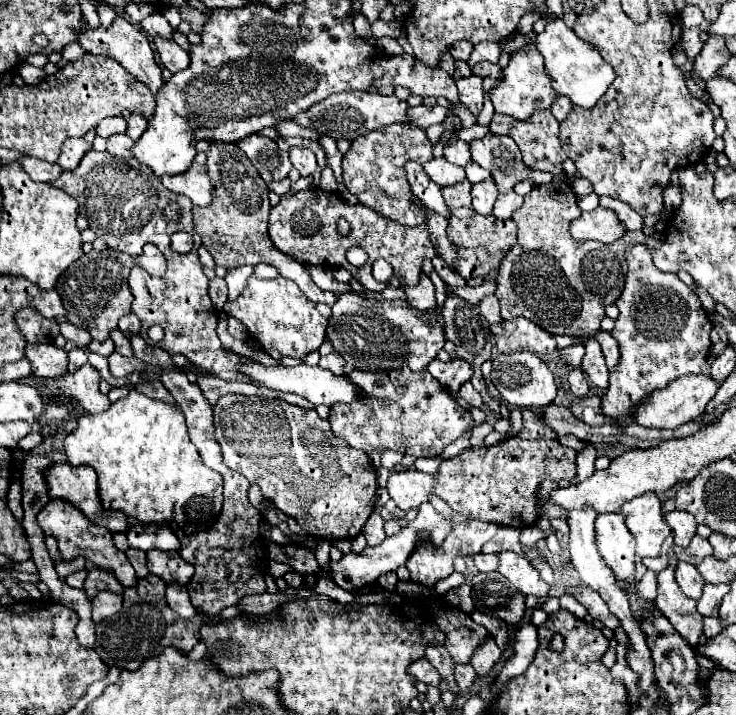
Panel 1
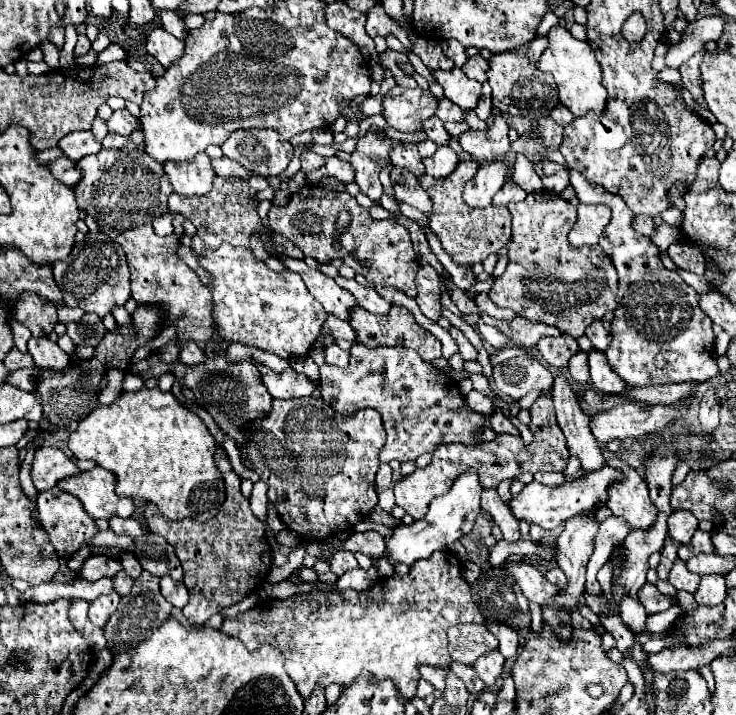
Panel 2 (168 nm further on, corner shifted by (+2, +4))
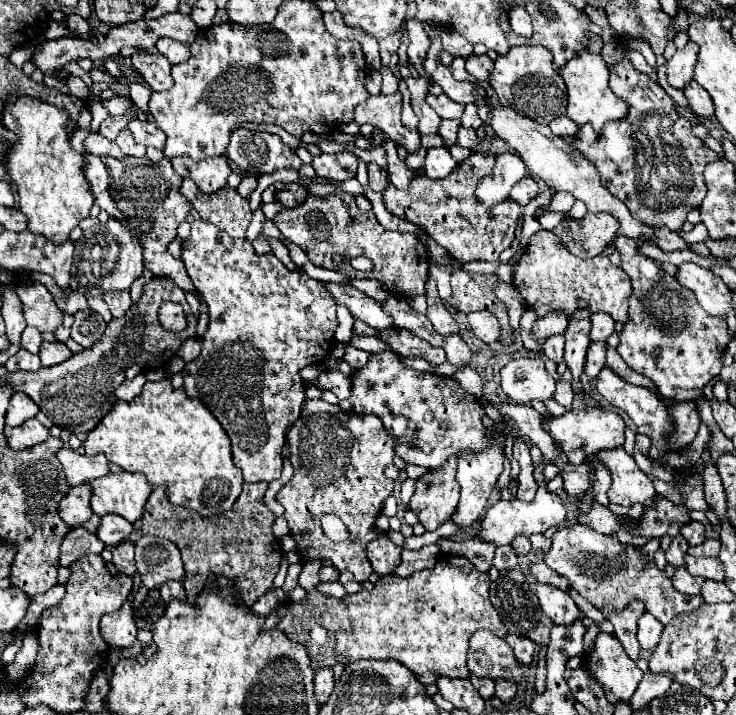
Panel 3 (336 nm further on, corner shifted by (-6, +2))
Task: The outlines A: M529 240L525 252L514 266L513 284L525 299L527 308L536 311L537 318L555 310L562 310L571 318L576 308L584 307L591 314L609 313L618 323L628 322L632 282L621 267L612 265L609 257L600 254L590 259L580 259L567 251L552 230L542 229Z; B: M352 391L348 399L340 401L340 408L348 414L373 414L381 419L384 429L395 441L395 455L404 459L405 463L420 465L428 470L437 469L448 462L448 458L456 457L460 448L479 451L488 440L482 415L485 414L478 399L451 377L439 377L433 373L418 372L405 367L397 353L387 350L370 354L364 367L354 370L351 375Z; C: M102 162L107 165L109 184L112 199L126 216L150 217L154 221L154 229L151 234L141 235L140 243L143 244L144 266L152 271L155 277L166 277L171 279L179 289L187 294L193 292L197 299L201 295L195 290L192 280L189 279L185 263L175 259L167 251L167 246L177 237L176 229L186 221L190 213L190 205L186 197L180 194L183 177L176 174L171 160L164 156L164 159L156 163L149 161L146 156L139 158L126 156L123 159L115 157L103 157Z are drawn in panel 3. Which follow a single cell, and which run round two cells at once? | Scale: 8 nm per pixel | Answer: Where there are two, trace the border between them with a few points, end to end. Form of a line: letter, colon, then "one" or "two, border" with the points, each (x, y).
A: one
B: one
C: one

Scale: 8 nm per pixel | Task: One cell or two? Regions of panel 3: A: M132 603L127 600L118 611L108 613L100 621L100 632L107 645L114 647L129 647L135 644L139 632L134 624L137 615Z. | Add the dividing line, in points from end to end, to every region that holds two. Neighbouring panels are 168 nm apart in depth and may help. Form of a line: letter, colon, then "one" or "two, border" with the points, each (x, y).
A: one

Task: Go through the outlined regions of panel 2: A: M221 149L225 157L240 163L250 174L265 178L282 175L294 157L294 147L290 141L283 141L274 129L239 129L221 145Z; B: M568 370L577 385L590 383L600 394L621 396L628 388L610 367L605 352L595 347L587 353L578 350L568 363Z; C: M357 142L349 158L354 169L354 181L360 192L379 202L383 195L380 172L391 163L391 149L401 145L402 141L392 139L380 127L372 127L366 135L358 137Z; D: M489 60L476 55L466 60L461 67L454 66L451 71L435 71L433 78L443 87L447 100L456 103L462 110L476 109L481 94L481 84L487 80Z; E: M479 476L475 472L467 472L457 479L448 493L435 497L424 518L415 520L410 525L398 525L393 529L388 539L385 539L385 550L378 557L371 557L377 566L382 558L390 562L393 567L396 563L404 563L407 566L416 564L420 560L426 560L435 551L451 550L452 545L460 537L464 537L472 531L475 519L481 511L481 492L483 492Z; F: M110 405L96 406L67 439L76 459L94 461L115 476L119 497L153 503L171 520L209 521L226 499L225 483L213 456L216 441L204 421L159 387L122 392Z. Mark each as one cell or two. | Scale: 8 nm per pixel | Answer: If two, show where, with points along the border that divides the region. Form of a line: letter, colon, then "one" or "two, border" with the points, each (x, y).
A: one
B: two, border (587, 353), (588, 368), (590, 382)
C: one
D: two, border (461, 67), (468, 76), (481, 83)
E: one
F: one

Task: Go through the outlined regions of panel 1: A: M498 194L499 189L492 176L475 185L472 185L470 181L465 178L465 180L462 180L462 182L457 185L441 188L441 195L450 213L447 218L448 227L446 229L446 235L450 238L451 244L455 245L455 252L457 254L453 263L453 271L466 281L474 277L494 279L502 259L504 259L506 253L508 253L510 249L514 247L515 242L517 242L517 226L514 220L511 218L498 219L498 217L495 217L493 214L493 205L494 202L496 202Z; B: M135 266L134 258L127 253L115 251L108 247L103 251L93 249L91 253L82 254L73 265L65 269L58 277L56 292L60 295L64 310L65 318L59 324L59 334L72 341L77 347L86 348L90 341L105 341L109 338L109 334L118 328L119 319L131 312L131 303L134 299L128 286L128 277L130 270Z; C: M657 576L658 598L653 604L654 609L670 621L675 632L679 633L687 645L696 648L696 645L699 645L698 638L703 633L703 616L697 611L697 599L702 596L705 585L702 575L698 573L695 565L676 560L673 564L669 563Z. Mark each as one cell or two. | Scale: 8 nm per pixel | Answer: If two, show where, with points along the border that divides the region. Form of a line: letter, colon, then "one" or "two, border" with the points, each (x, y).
A: two, border (472, 185), (470, 188), (471, 206), (482, 214), (492, 213)
B: two, border (64, 319), (84, 328), (93, 339)
C: two, border (675, 563), (675, 582), (686, 595), (696, 600)

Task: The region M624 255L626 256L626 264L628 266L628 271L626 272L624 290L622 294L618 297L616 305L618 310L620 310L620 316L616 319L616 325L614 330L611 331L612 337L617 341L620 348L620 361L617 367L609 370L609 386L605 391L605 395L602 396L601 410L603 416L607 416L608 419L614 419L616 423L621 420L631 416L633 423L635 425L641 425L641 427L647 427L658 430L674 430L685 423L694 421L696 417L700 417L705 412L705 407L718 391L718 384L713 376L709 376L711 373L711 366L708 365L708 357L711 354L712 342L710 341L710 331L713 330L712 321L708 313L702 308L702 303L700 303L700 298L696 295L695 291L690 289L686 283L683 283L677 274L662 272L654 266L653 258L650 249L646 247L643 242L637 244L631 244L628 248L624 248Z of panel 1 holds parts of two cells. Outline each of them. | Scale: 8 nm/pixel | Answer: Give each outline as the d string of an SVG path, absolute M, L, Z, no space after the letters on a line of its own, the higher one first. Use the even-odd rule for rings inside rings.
M643 242L624 248L624 255L628 271L624 290L616 301L620 316L615 320L616 325L611 331L612 337L620 348L620 361L617 367L609 370L609 386L601 401L603 416L614 419L616 423L631 416L633 408L641 404L646 396L653 391L665 389L674 379L691 374L710 374L711 366L708 365L708 357L711 354L711 347L714 346L710 341L710 331L713 330L712 321L702 308L700 298L695 291L683 283L677 274L657 269L650 249Z
M691 374L674 379L665 389L653 391L638 406L633 408L631 418L635 425L658 430L674 430L694 421L705 412L705 407L718 391L718 384L709 374Z

